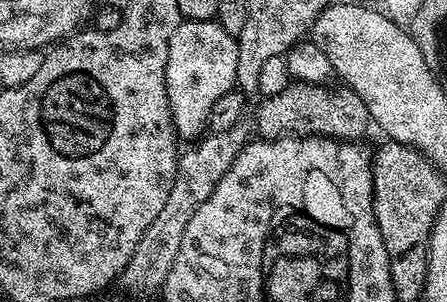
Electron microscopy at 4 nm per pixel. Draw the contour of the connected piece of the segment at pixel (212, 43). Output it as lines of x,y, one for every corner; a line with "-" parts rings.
180,21
177,32
169,40
169,60
165,68
165,88
169,96
171,119
180,139
195,140
207,130
209,108
225,92
236,89
237,38
225,32
218,21

